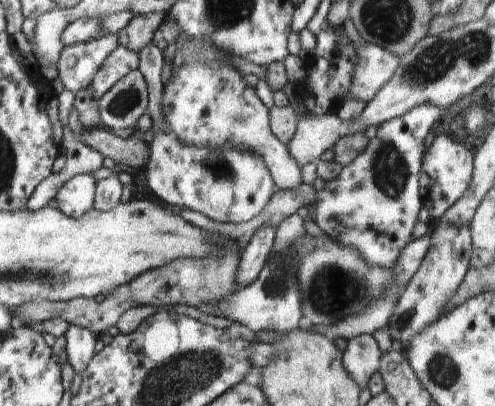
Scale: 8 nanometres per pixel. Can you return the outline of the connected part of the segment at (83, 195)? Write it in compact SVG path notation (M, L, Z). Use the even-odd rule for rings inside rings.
M77 174L69 178L55 194L58 209L69 217L81 217L93 206L96 188L93 174Z

